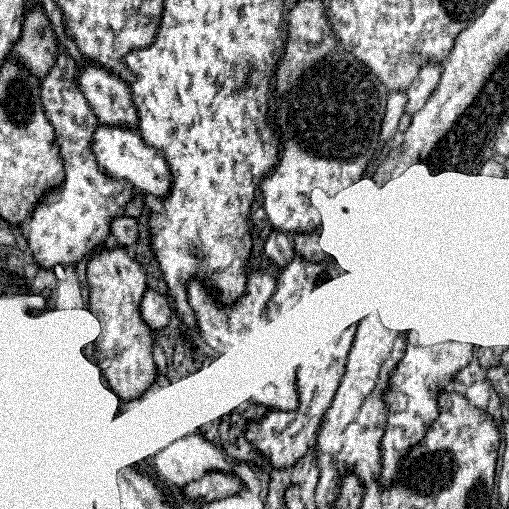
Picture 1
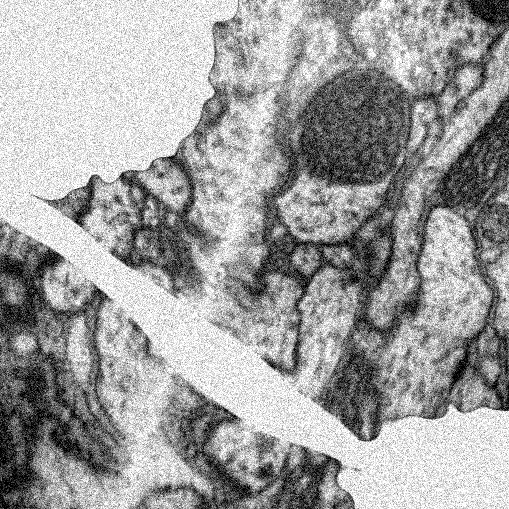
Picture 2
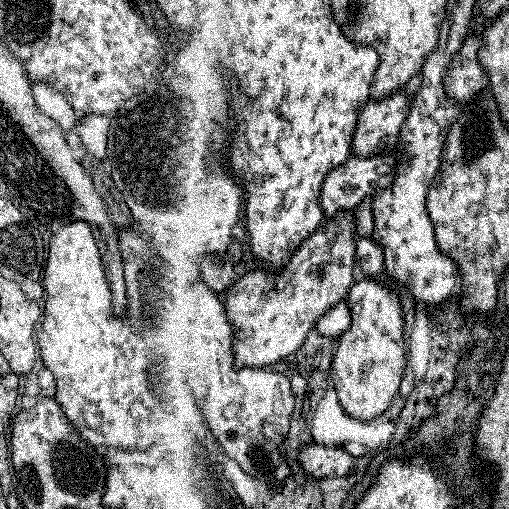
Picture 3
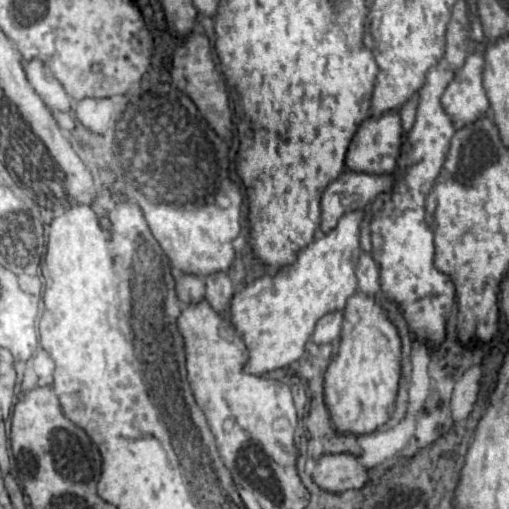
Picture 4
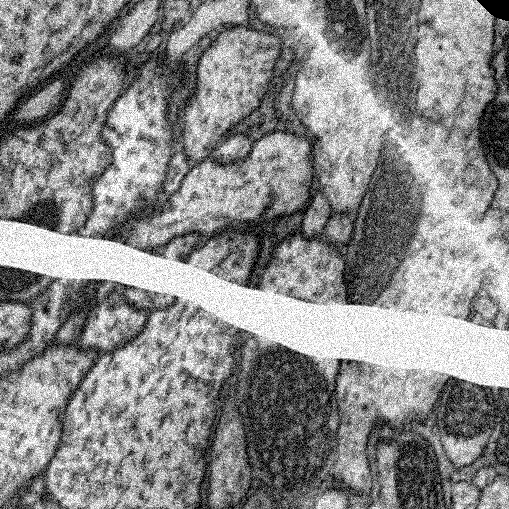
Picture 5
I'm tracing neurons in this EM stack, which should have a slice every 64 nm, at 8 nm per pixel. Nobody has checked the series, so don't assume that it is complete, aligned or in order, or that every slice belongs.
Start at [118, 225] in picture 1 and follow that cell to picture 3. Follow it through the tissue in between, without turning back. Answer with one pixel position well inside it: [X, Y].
[369, 256]

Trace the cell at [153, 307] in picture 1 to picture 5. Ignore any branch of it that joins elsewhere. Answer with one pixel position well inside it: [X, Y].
[237, 147]

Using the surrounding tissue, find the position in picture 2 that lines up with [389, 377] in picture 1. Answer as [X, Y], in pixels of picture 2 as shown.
[400, 341]

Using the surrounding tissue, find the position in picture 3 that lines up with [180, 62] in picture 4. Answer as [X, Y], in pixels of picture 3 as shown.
[183, 73]

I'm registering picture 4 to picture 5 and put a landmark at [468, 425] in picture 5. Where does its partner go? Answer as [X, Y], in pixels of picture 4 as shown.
[5, 225]

